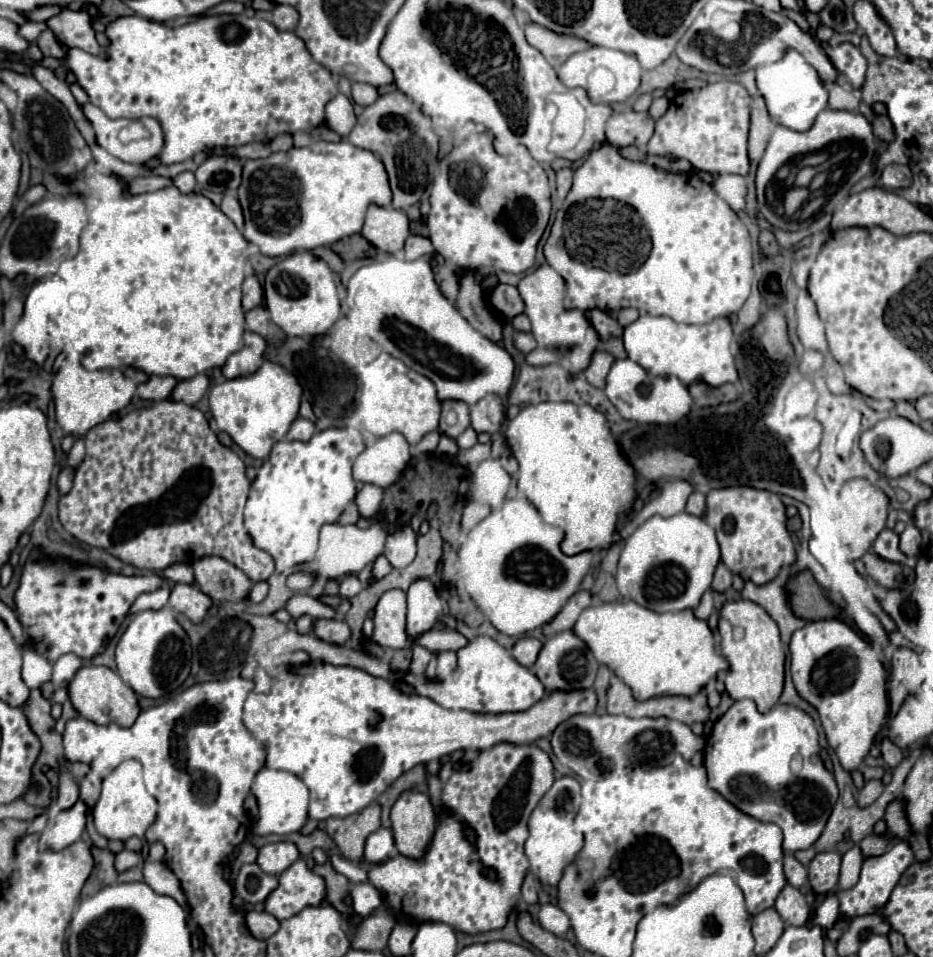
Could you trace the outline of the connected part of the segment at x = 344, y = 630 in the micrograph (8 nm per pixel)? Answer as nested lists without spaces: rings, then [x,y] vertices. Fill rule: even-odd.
[[[318,619],[314,623],[314,635],[326,643],[344,645],[350,639],[350,627],[340,619]]]

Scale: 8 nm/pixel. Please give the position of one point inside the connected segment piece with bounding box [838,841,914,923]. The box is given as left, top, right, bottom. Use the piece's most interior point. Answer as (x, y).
(879, 875)

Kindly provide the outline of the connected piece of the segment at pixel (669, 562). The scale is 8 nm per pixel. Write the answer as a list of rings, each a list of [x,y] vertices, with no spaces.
[[[686,511],[672,517],[650,517],[622,547],[616,583],[624,601],[634,601],[658,613],[696,609],[700,597],[710,589],[714,569],[720,561],[716,533],[704,517]]]

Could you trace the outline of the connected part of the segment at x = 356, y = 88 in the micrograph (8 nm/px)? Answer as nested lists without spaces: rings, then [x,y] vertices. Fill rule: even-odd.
[[[352,83],[352,99],[354,99],[354,103],[368,107],[378,99],[378,91],[376,91],[376,87],[366,85],[366,83]]]

